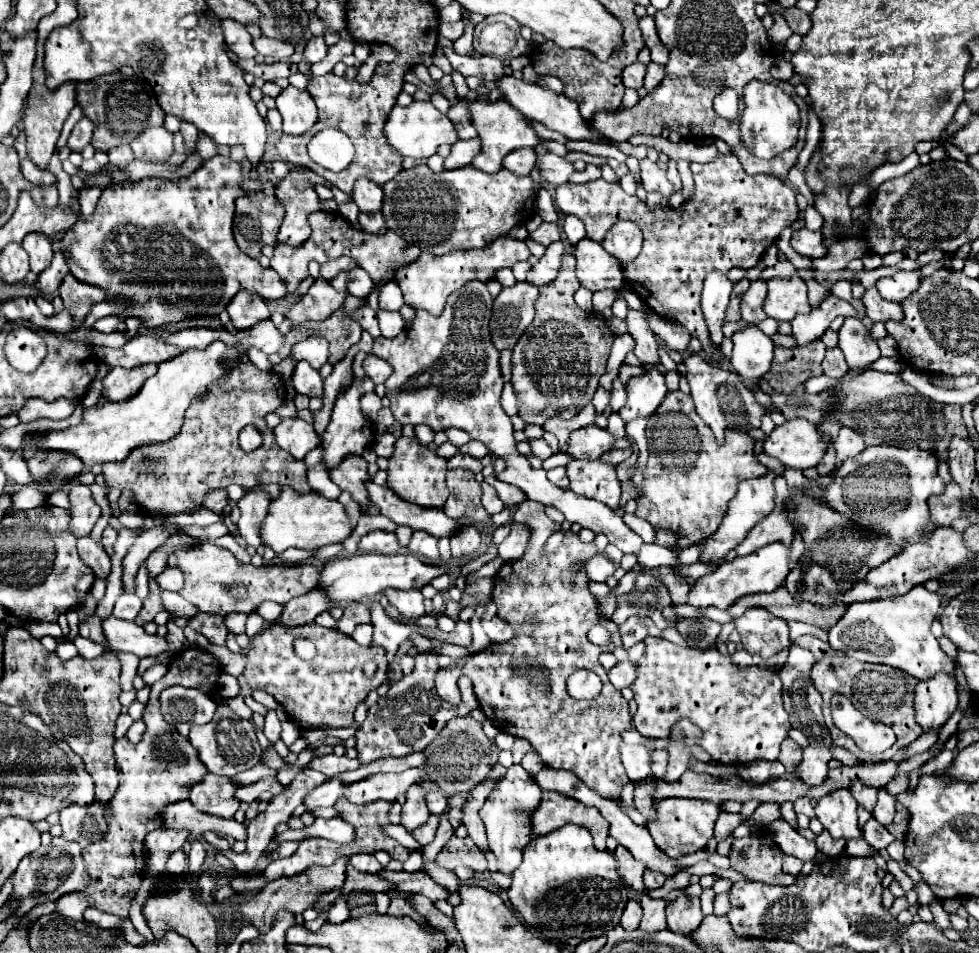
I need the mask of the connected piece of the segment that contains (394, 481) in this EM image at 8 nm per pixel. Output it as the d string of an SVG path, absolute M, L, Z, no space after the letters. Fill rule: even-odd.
M400 437L396 441L396 449L388 459L388 487L402 497L404 501L416 503L420 507L436 507L442 509L448 499L446 487L446 459L438 457L434 451L420 445L416 439Z

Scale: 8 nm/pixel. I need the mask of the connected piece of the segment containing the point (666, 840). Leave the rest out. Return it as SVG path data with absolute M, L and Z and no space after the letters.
M671 797L659 800L656 803L656 812L656 821L648 825L650 835L654 837L654 843L658 845L660 851L664 851L672 859L678 859L682 855L700 851L708 845L708 841L714 835L714 823L720 815L720 805L700 799Z

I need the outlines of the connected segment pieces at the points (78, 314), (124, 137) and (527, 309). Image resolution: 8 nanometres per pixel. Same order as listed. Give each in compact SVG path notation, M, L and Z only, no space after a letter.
M70 273L60 283L58 291L64 301L64 307L72 315L72 321L74 321L72 329L80 329L84 325L84 319L90 313L92 305L106 299L106 293L102 289L92 287L92 285L84 285L84 283L76 281Z
M122 73L102 75L88 83L76 85L76 103L82 107L84 115L94 123L94 139L92 145L102 151L110 151L112 147L130 143L144 129L162 125L164 111L158 105L156 93L148 81L140 77L124 77Z
M516 283L502 289L502 293L494 299L488 329L498 351L514 349L516 341L534 319L534 301L538 299L538 295L540 289L536 285Z

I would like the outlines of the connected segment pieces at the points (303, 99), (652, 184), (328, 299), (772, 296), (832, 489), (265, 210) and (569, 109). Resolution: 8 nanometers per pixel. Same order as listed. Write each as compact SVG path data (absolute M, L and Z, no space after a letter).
M292 85L276 97L276 107L282 115L282 131L288 135L302 135L318 121L318 109L310 93Z
M642 159L640 161L640 169L642 169L642 183L644 183L646 193L656 191L664 199L670 199L670 195L674 193L674 189L672 189L672 183L666 179L666 171L662 171L650 159Z
M318 279L310 291L286 313L286 319L292 323L292 327L306 321L324 321L342 307L346 295L348 293L338 293L328 281Z
M798 275L786 279L770 279L764 311L776 321L792 321L798 313L810 313L812 307L808 303L806 283Z
M846 427L840 429L834 449L838 463L844 463L834 469L834 483L830 487L822 487L824 497L820 497L820 501L824 505L836 509L844 517L872 527L876 533L888 535L890 543L900 551L906 545L922 543L932 535L936 525L930 521L926 501L930 495L944 493L946 487L946 483L938 477L938 461L934 459L934 453L886 445L866 447L864 439Z
M258 191L238 197L234 217L234 237L238 247L252 259L258 259L264 245L276 245L282 217L284 205L276 201L274 195L268 197Z
M502 77L500 81L496 81L496 87L502 91L504 99L516 107L522 115L526 115L532 121L538 121L542 125L546 125L552 131L562 133L566 139L578 139L578 141L594 141L594 143L606 143L608 139L602 133L596 133L596 129L590 127L590 123L580 115L576 101L568 99L566 95L554 93L550 89L544 89L540 85L530 85L522 79L514 79L514 77Z

